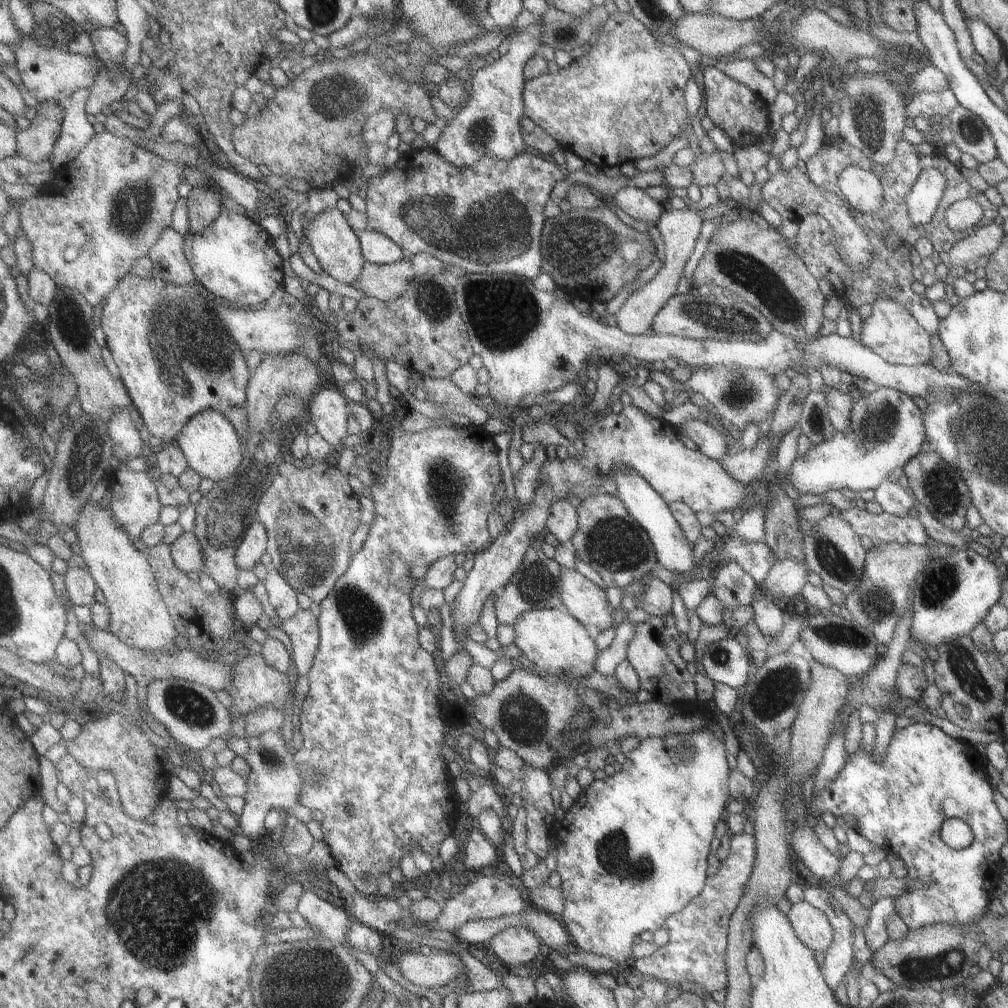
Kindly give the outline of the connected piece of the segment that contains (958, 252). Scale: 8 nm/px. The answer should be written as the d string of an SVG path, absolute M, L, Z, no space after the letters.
M991 223L979 227L971 236L956 242L949 251L951 254L948 268L965 267L976 263L981 257L990 257L998 248L999 241L1005 236L1002 227Z

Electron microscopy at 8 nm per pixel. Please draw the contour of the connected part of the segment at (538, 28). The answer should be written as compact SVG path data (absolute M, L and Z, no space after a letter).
M537 18L534 23L525 28L515 30L506 41L506 50L494 64L490 64L490 66L486 66L483 69L480 68L477 72L472 72L471 99L467 106L460 110L459 116L452 120L452 123L448 124L448 126L443 127L443 133L436 145L436 150L458 167L475 166L484 155L493 155L498 159L511 160L517 155L528 151L521 136L520 120L525 116L523 88L526 80L524 68L526 62L540 52L542 44L543 25L538 20L540 18Z

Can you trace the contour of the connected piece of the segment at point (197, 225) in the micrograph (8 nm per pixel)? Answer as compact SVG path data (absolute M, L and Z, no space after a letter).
M194 187L189 198L191 234L202 234L223 212L222 198L218 192L204 187Z

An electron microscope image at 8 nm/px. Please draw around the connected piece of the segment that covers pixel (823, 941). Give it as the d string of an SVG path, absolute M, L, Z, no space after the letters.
M803 900L790 906L787 918L798 939L809 950L825 952L830 947L833 931L824 912Z

